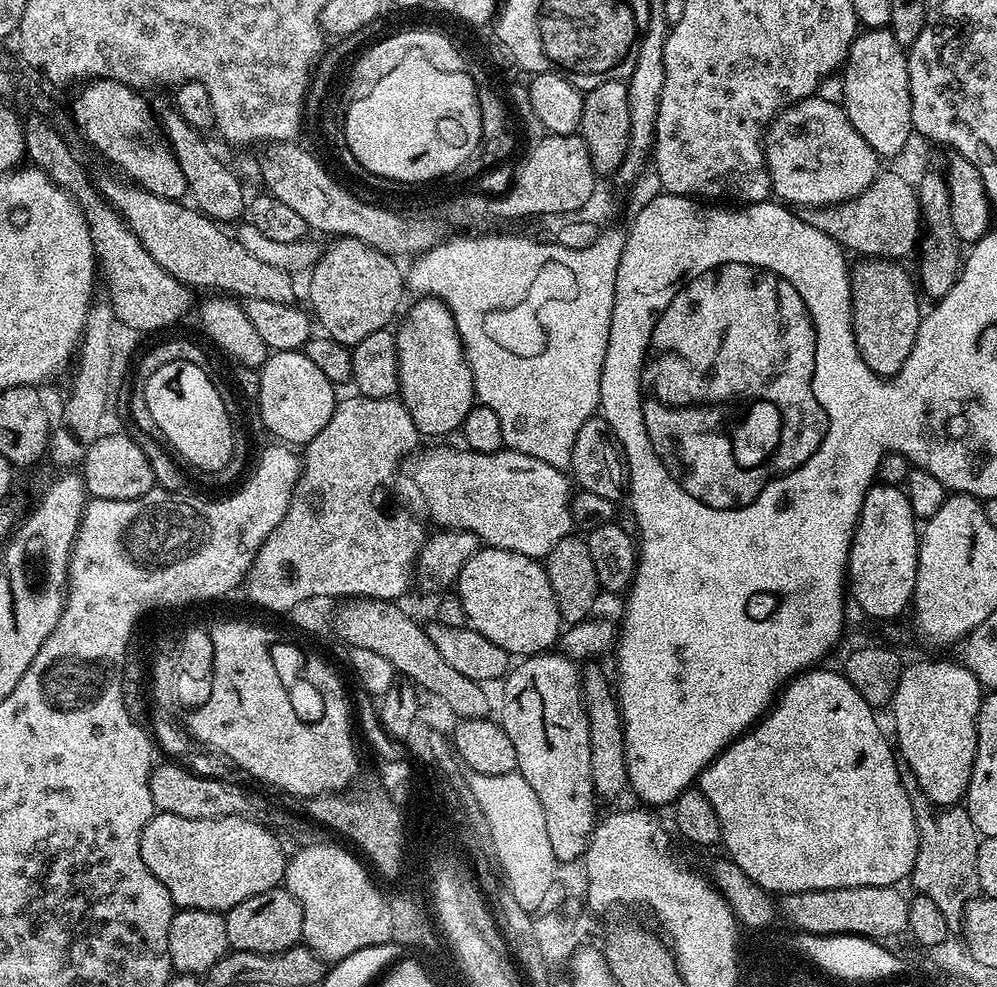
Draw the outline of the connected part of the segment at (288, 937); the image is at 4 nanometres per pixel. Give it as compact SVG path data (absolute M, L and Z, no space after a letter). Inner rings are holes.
M283 886L254 894L254 898L246 898L246 902L238 902L238 906L226 913L224 921L228 947L238 952L273 956L287 948L297 947L304 939L302 906Z

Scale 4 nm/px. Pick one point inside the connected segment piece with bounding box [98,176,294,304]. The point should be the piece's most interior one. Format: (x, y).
(190, 246)

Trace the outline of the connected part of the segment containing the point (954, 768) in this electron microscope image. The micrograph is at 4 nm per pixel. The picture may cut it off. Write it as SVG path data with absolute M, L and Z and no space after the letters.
M920 660L909 668L907 665L900 673L900 681L890 705L892 720L896 723L894 744L899 759L910 766L918 786L932 804L956 806L968 795L968 783L976 757L976 719L981 699L980 679L960 662L950 664L946 660Z

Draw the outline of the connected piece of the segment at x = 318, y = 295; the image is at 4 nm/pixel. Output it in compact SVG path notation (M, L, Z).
M341 236L331 243L310 269L308 300L312 303L315 323L324 327L321 329L331 340L355 346L362 338L374 334L374 330L382 330L393 323L392 315L401 311L400 299L406 293L406 276L393 257L353 236Z

